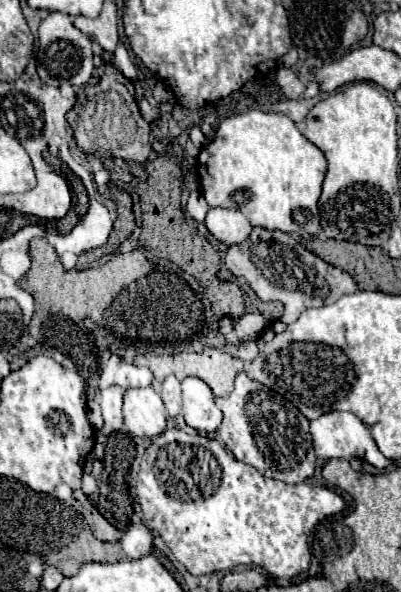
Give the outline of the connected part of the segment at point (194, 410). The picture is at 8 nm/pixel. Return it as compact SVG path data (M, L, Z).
M198 377L182 381L182 415L198 433L214 433L222 423L222 411L214 403L212 389Z

